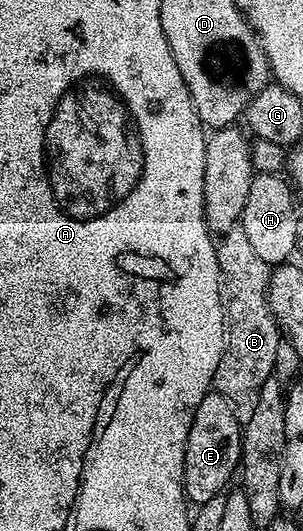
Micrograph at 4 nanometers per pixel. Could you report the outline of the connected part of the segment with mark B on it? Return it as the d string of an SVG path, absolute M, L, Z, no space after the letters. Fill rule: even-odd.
M232 228L219 239L216 245L216 257L220 263L220 287L224 298L226 313L226 339L224 353L218 362L218 370L212 383L214 391L222 394L241 422L247 422L258 406L262 386L273 379L276 371L274 357L278 354L278 342L282 333L268 301L268 283L272 277L272 268L262 262L246 238L244 229Z

